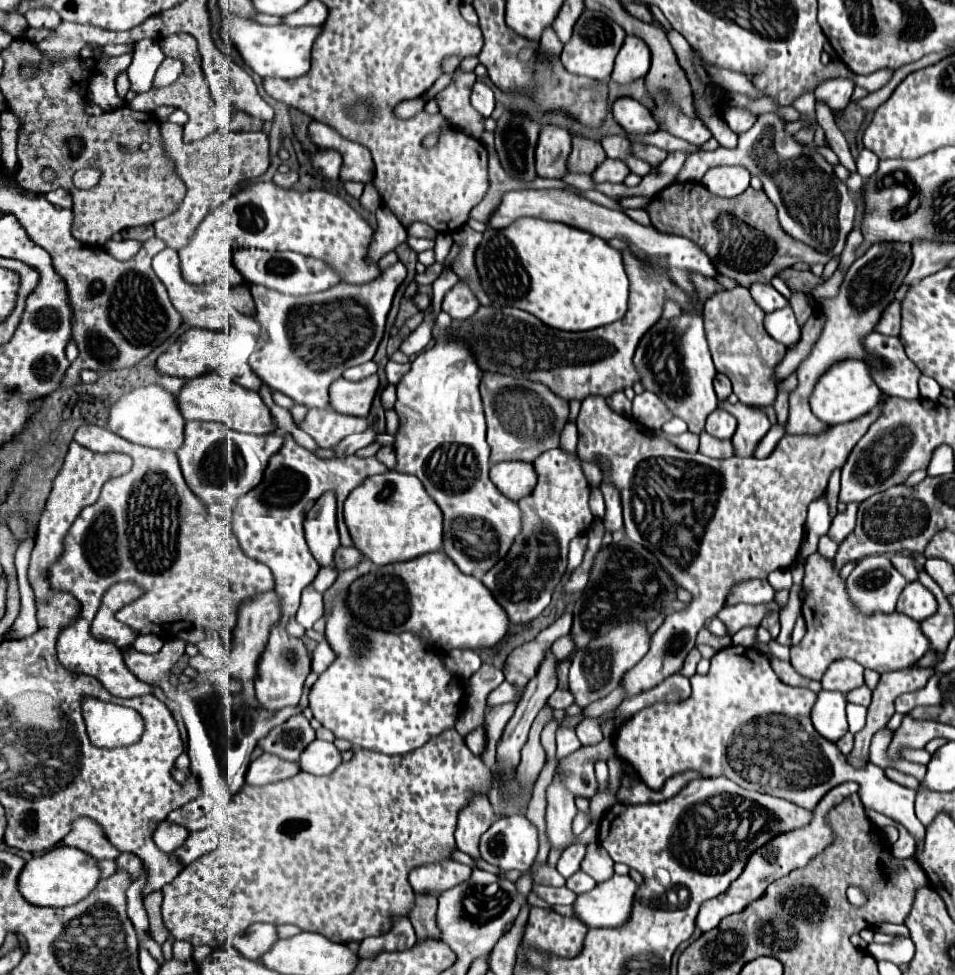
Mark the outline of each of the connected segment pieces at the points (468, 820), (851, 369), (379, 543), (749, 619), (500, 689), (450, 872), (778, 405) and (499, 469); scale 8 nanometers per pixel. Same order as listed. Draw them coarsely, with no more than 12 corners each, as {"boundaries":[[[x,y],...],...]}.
{"boundaries":[[[484,795],[460,811],[456,845],[474,859],[480,835],[494,823],[494,811]],[[848,359],[828,369],[812,413],[838,425],[880,403],[870,367]],[[414,475],[348,495],[354,545],[376,565],[442,549],[444,515]],[[766,605],[724,607],[718,619],[734,635],[744,627],[758,627],[768,609]],[[502,681],[487,697],[487,705],[519,702],[525,687]],[[446,861],[416,867],[414,893],[440,897],[464,883],[472,869]],[[780,391],[772,403],[778,425],[788,419],[788,393]],[[524,461],[492,465],[490,479],[514,501],[536,487],[536,471]]]}

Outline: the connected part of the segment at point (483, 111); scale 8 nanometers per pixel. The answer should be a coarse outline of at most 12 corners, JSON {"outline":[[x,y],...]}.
{"outline":[[474,83],[470,103],[482,117],[494,109],[494,93]]}

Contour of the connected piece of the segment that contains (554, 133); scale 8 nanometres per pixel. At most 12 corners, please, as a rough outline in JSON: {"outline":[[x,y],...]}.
{"outline":[[544,125],[536,145],[536,173],[560,179],[570,133]]}

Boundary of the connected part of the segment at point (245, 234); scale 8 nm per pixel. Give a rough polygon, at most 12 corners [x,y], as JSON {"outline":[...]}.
{"outline":[[260,181],[178,251],[210,283],[232,251],[296,251],[362,285],[374,229],[342,197]]}

